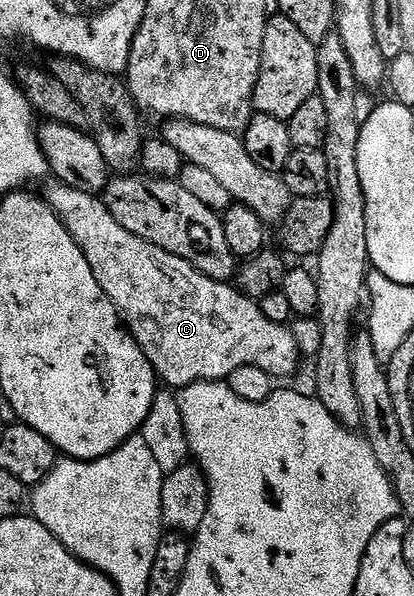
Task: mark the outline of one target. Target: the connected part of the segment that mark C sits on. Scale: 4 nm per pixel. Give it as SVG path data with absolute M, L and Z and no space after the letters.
M53 181L50 184L50 187L43 192L45 204L59 217L61 224L69 230L71 237L75 241L75 245L79 245L83 257L87 257L87 265L91 265L91 269L95 273L95 281L99 281L103 293L107 293L109 300L117 306L122 324L127 328L129 334L133 336L136 343L141 346L143 353L147 357L147 361L151 361L153 372L157 374L158 380L166 388L180 389L192 383L202 381L225 381L228 380L231 373L234 373L235 369L239 369L241 366L258 366L259 369L265 370L266 373L277 381L296 373L297 362L302 362L303 356L301 350L297 348L297 342L295 341L292 330L288 326L276 323L275 321L267 321L267 317L263 317L260 306L254 300L242 295L236 286L215 281L211 277L204 275L202 271L196 271L187 261L183 261L179 257L175 257L171 253L167 253L163 249L159 249L155 245L143 241L143 237L135 237L135 233L123 229L123 225L119 225L119 221L115 221L115 217L111 217L107 205L98 196L88 195L79 189L67 186L65 183Z

